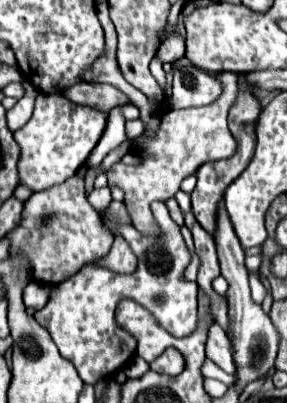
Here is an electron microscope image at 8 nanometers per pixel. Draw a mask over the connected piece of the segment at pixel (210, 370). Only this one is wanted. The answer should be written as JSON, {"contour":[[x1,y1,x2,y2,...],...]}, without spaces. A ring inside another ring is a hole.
{"contour":[[208,358,205,359,203,364,203,376,207,376,207,378,215,378,215,380,221,380,221,382,225,382,227,386,233,384,233,380,235,380,235,376,223,372,217,364,213,364]]}

